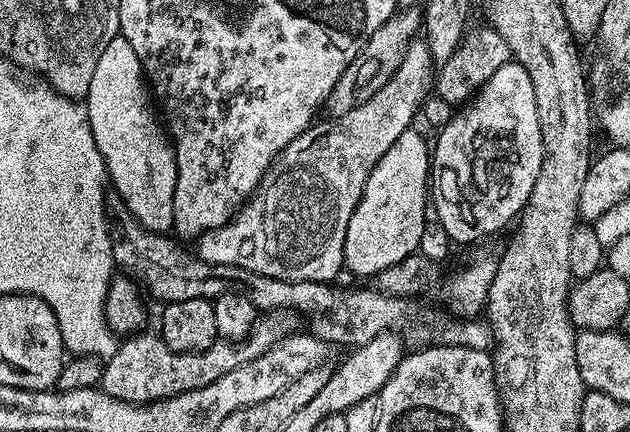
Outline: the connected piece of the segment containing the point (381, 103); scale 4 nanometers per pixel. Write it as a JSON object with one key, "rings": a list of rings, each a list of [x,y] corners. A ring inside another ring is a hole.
{"rings":[[[416,38],[408,46],[408,50],[404,54],[398,69],[390,75],[390,80],[384,82],[384,86],[380,86],[380,90],[376,90],[376,94],[372,94],[372,98],[368,98],[368,102],[356,106],[356,110],[348,110],[348,114],[343,116],[336,116],[333,119],[326,118],[323,124],[315,122],[306,131],[301,132],[286,149],[278,153],[270,168],[266,171],[266,176],[262,179],[258,189],[231,216],[230,221],[219,228],[211,228],[209,232],[204,232],[201,236],[197,237],[196,244],[198,244],[198,248],[196,248],[196,254],[198,257],[209,264],[231,264],[232,266],[240,266],[244,270],[252,270],[256,274],[264,274],[272,278],[280,278],[281,280],[315,280],[321,284],[337,281],[339,279],[337,276],[343,275],[346,263],[344,244],[348,234],[349,223],[352,222],[356,206],[364,194],[364,186],[368,182],[368,174],[374,169],[376,162],[380,162],[380,158],[384,158],[384,154],[388,154],[392,142],[396,142],[396,138],[400,138],[400,134],[411,131],[413,124],[410,123],[413,122],[414,115],[418,112],[418,106],[426,94],[429,80],[431,83],[435,62],[433,56],[430,55],[427,41],[422,38]]]}

